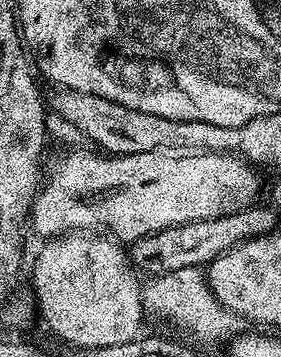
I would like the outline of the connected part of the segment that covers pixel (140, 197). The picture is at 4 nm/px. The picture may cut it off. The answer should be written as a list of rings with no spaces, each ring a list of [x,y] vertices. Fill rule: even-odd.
[[[66,151],[63,154],[59,161],[51,163],[47,173],[45,170],[44,180],[30,206],[29,224],[33,232],[35,229],[42,239],[53,239],[75,231],[105,231],[119,242],[133,243],[150,233],[176,227],[178,224],[232,215],[253,206],[259,200],[259,170],[251,162],[232,153],[103,155],[98,151]]]

